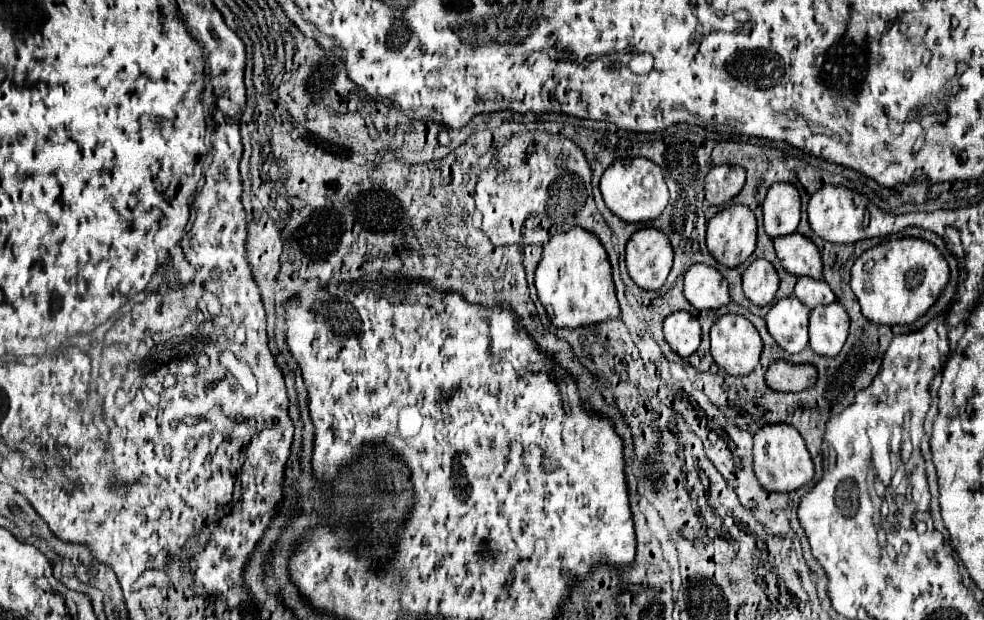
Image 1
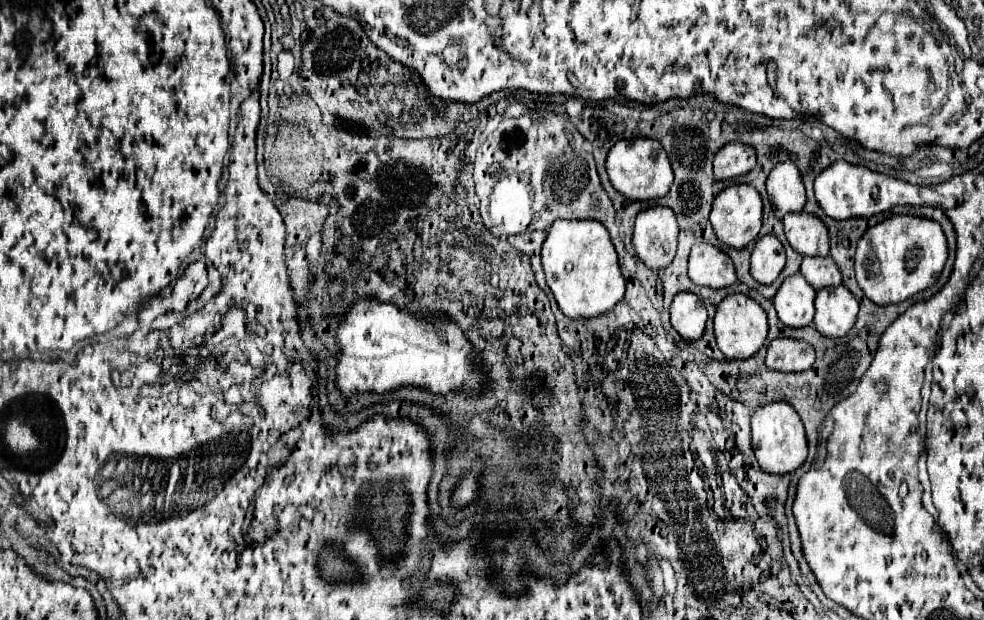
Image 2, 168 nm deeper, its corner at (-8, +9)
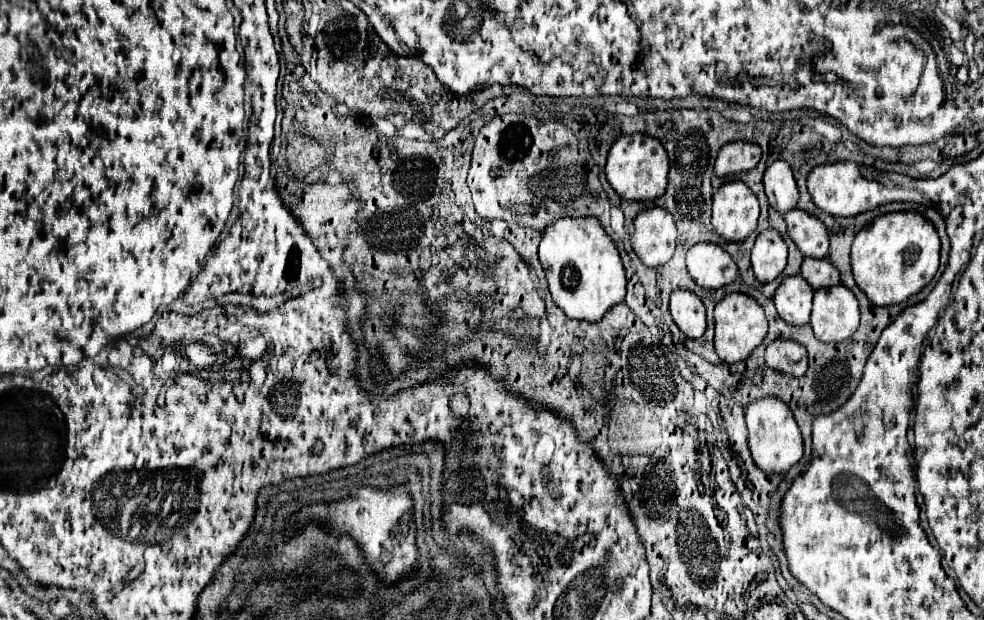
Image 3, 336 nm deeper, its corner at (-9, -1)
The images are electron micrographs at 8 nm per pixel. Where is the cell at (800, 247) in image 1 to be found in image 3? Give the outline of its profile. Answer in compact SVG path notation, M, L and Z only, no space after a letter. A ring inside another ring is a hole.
M793 209L785 215L785 221L787 221L789 237L793 239L793 243L799 247L799 251L805 257L813 257L813 259L827 257L829 233L817 217L801 209Z

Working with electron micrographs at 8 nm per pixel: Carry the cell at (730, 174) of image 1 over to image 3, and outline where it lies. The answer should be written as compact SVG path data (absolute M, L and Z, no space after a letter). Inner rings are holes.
M727 143L725 147L721 147L717 161L715 161L715 173L719 177L727 177L727 175L735 175L735 173L743 173L743 171L751 171L753 167L757 167L761 159L761 147L755 143Z

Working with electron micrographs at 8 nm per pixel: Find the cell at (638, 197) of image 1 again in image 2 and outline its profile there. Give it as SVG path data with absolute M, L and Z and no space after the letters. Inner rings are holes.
M620 139L610 151L606 159L606 171L610 177L612 187L626 195L628 199L636 201L648 201L664 197L674 181L674 173L668 161L668 155L664 153L664 147L654 139Z

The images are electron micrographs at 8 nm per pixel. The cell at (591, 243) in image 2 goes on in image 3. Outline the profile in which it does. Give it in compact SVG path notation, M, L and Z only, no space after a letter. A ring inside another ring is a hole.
M559 219L543 231L539 261L547 275L549 293L555 305L569 319L601 321L603 315L625 299L625 269L615 243L603 231L599 219Z

